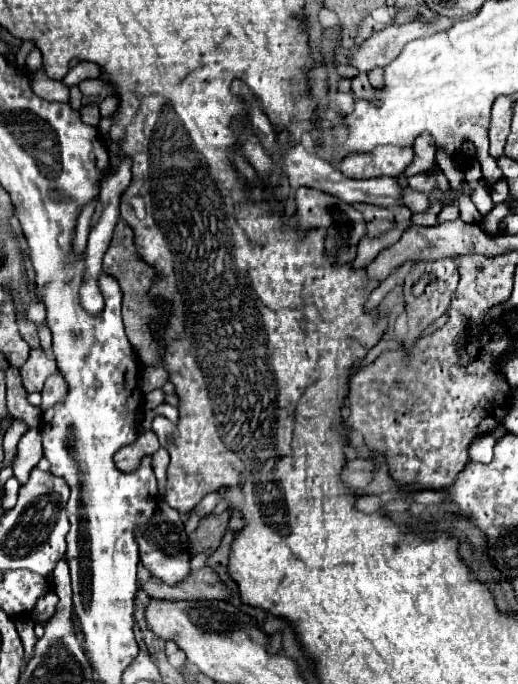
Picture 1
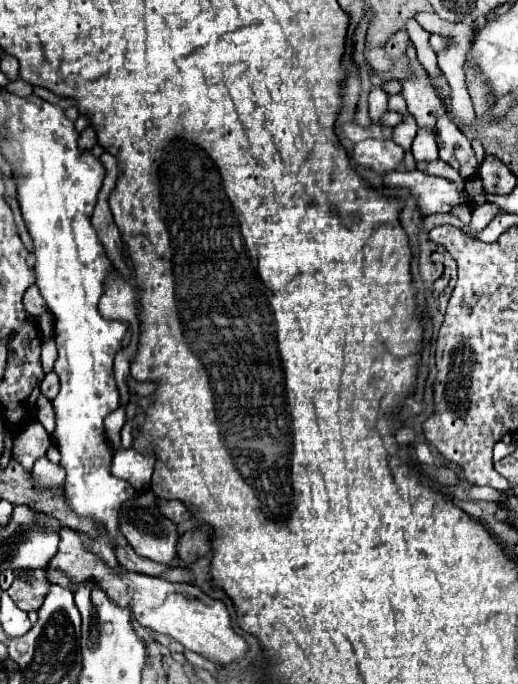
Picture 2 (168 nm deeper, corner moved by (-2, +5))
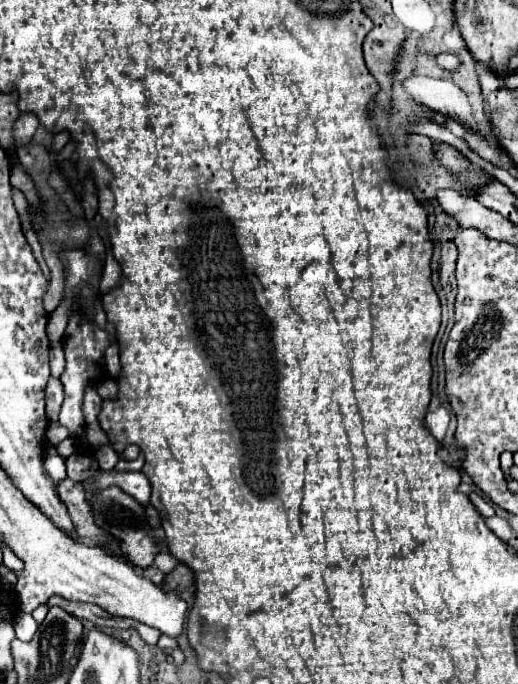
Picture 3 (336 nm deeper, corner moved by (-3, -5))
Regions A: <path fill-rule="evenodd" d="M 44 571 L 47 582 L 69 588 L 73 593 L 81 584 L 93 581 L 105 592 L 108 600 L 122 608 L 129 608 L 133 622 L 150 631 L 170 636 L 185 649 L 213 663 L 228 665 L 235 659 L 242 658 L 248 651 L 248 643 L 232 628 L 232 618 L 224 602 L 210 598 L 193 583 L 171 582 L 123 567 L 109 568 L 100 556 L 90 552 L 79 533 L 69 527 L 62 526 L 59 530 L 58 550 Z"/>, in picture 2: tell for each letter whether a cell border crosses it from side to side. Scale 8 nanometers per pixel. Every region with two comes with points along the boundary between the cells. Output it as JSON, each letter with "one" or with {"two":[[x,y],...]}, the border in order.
{"A":"one"}

